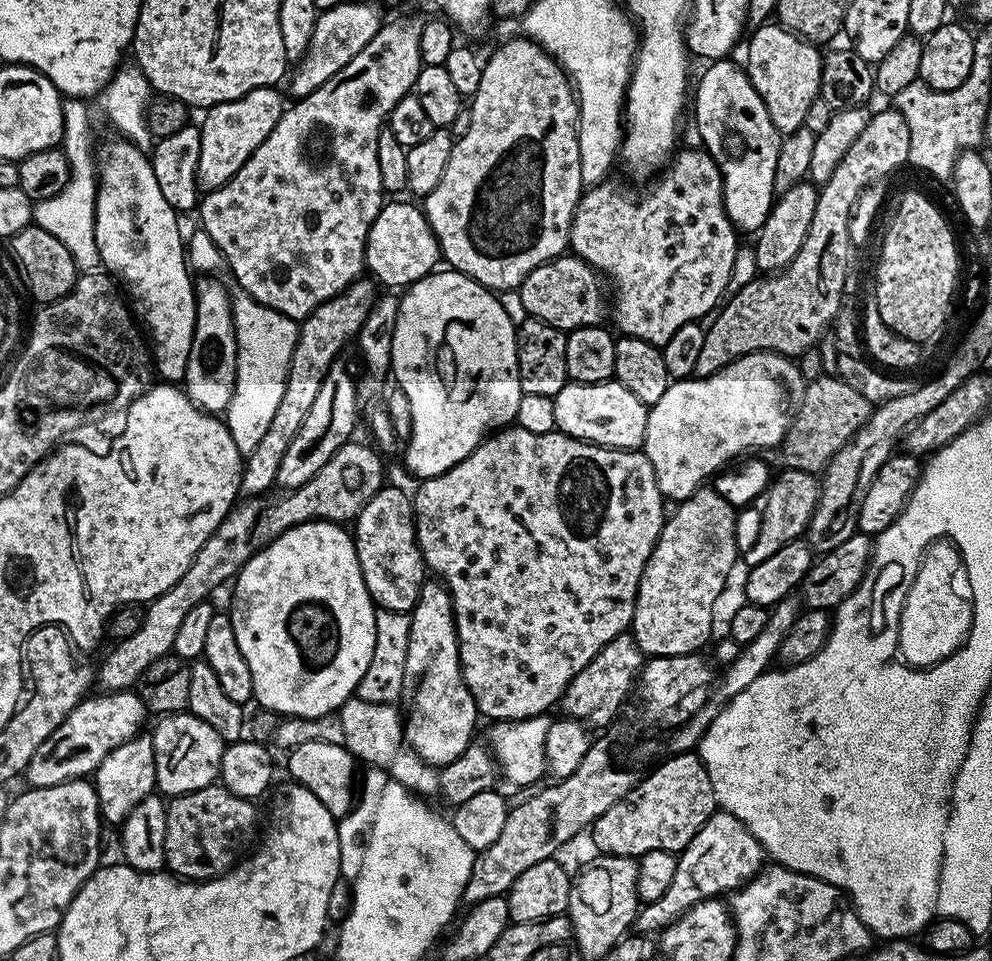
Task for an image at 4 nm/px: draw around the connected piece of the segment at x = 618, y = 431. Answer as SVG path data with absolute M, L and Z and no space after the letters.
M614 378L597 384L569 382L554 397L557 429L575 440L601 444L604 448L643 449L648 409L649 405L638 402L638 398L634 398L634 394L630 394L630 390L626 390L626 386Z

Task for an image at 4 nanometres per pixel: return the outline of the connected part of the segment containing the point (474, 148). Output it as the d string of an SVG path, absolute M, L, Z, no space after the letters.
M519 38L520 40L508 40L496 53L493 54L489 60L485 59L482 64L482 82L478 82L478 90L470 97L470 107L472 113L470 114L470 131L462 134L452 145L452 153L450 154L450 162L446 162L446 174L442 174L442 182L438 182L438 186L434 186L434 190L430 190L428 196L423 197L422 211L424 217L428 219L428 224L432 227L432 232L436 236L436 241L440 243L440 254L443 263L449 269L461 272L463 276L468 276L472 280L477 280L483 288L495 290L497 293L506 292L509 290L519 289L520 283L526 278L526 274L530 274L530 270L534 270L534 266L542 266L548 260L553 260L556 256L565 255L566 249L569 247L568 235L570 234L570 226L572 219L576 213L576 207L580 201L582 193L585 191L584 183L582 182L582 166L578 158L578 130L577 124L580 123L580 105L576 103L576 93L572 86L572 81L569 80L567 72L561 68L560 63L554 59L550 53L546 51L540 44L534 43L533 40L527 38Z

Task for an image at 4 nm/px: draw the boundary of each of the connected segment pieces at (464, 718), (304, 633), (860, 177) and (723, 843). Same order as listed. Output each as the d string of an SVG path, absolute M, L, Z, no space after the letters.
M436 578L425 579L422 590L418 594L418 602L412 607L410 620L410 632L409 632L409 650L406 651L406 666L405 666L405 680L404 680L404 693L402 700L402 717L404 725L404 739L407 744L413 748L428 764L435 766L443 766L454 762L454 758L458 758L466 746L470 746L474 743L474 737L472 736L476 732L476 720L478 721L478 713L476 711L476 703L474 698L470 694L470 690L466 686L464 676L460 673L460 647L456 641L456 619L452 613L452 599L448 593L448 587L443 582Z
M307 520L301 524L295 524L290 530L286 530L278 538L274 538L270 543L263 545L259 550L253 551L252 557L246 561L244 567L236 573L234 577L234 585L236 589L232 592L232 608L230 607L230 615L232 617L232 625L234 626L234 638L238 638L238 650L242 650L242 658L246 658L246 666L250 666L250 678L252 679L252 694L255 703L260 703L261 709L270 711L275 714L284 716L297 716L300 720L316 720L319 716L328 716L339 710L347 700L354 696L357 691L359 683L362 682L362 676L366 674L367 666L370 665L370 658L374 652L375 642L375 616L377 609L372 603L372 595L366 590L366 582L362 578L362 570L360 569L360 563L358 562L358 554L356 553L356 541L350 535L349 529L341 526L339 523L331 520Z
M887 106L881 112L873 111L870 122L866 122L866 130L862 130L854 146L846 150L846 158L842 158L842 162L834 166L834 174L830 174L827 182L819 185L814 219L810 222L810 230L806 230L806 242L802 242L802 250L794 254L794 262L790 262L781 272L752 280L746 286L742 286L742 290L731 293L723 307L711 317L712 325L707 325L702 350L698 354L696 376L714 374L728 364L733 364L739 356L751 352L777 352L780 356L797 358L804 351L817 347L820 341L825 339L826 333L833 327L844 296L844 283L850 265L848 255L854 247L854 241L850 236L852 207L858 202L858 196L866 186L870 186L876 179L891 177L891 172L905 167L909 163L909 154L910 131L902 114L892 106Z
M717 810L677 855L674 879L666 894L639 909L634 921L635 931L640 934L663 932L666 925L675 922L698 902L731 894L753 880L765 864L766 853L758 838L754 838L754 834L750 834L748 827L734 818L734 814Z

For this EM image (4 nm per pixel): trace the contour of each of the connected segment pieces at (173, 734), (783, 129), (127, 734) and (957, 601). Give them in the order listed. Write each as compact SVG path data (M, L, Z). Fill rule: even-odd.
M187 710L159 717L155 722L156 729L151 729L150 735L154 742L156 788L165 797L190 794L219 781L226 741L218 734L218 730L214 730L214 726L206 726L202 718Z
M765 22L753 27L751 32L747 37L746 71L754 90L758 90L762 102L766 102L766 110L777 132L787 134L804 127L806 110L810 110L810 102L820 95L823 68L821 49L786 30L779 22Z
M135 691L104 692L99 695L94 698L88 696L81 700L74 711L63 720L62 725L58 726L54 734L38 748L37 753L30 760L30 766L24 775L25 779L29 780L27 783L31 787L45 788L48 785L58 785L68 779L87 777L95 773L98 765L101 764L103 758L110 754L110 751L116 749L122 742L141 735L143 728L140 727L144 724L146 709Z
M941 538L935 544L928 545L920 561L918 574L906 594L898 630L899 659L909 666L916 666L921 663L920 656L954 656L957 648L961 648L967 640L971 625L972 591L964 560L951 540ZM935 612L936 620L923 620L920 617L932 616Z

